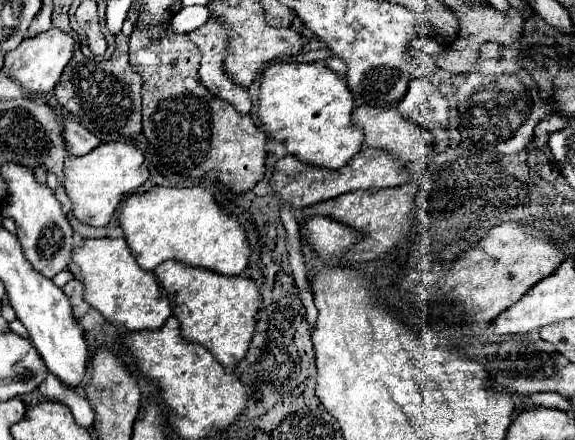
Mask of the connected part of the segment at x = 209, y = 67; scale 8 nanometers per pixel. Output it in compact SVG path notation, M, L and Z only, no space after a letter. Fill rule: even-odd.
M210 18L208 22L204 22L200 28L192 30L188 34L192 38L192 42L200 48L202 52L202 64L200 64L200 70L198 70L198 76L200 76L200 82L218 98L230 102L238 112L246 114L250 112L250 106L252 106L252 100L250 100L250 94L246 88L238 86L224 70L224 58L226 58L226 48L228 48L228 42L230 42L230 32L228 32L228 24L220 18Z

